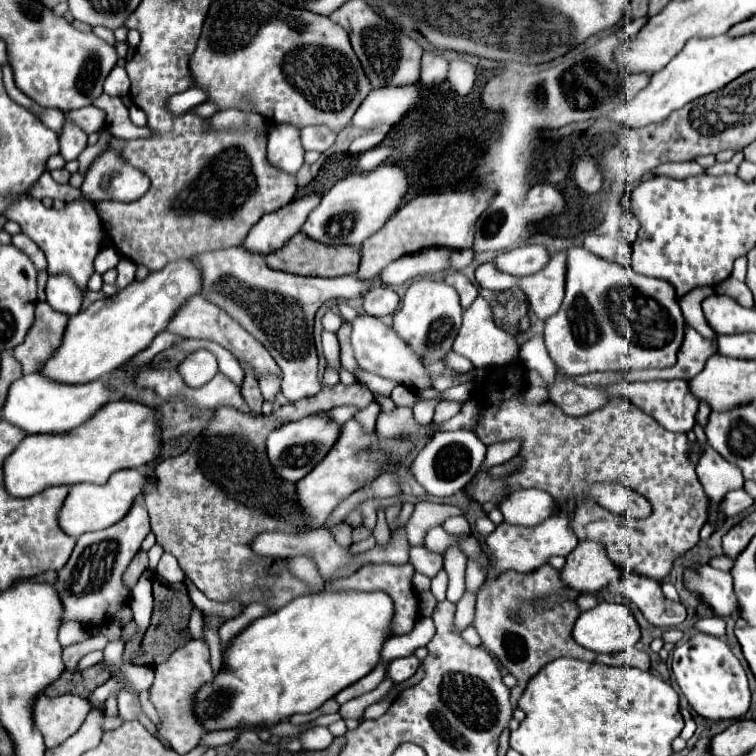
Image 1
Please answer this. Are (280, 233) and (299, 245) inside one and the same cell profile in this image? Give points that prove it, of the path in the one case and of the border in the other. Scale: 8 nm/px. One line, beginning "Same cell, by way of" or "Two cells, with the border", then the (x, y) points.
Two cells, with the border (265, 256), (273, 253), (273, 251), (277, 251), (277, 249), (281, 249), (291, 237), (300, 232)

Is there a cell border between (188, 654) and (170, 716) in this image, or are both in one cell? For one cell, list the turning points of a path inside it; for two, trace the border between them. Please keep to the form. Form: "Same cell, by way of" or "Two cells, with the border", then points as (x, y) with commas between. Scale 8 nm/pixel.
Same cell, by way of (168, 685)

